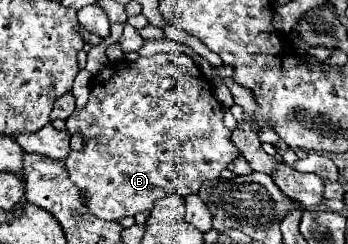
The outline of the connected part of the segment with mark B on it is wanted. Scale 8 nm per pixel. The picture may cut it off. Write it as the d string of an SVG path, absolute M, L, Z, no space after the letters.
M156 54L134 62L108 64L96 78L88 104L66 120L66 130L70 134L80 132L86 144L84 152L70 152L66 158L70 180L84 190L90 212L102 220L120 220L126 212L148 212L154 200L168 194L194 194L202 182L218 178L240 156L222 116L224 108L214 98L210 82L186 54Z

